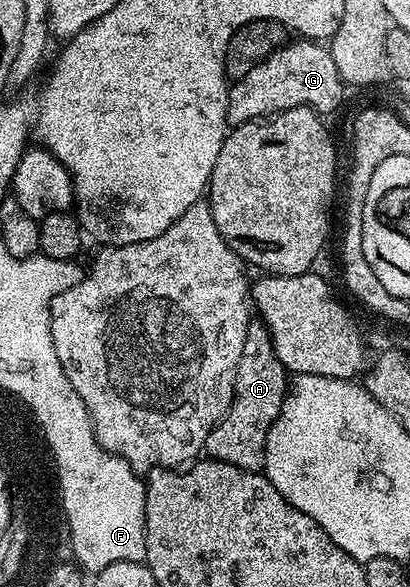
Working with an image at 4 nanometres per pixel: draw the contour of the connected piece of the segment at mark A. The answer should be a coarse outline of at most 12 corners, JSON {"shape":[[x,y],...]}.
{"shape":[[250,321],[233,403],[204,453],[240,470],[265,465],[287,371],[265,324]]}

